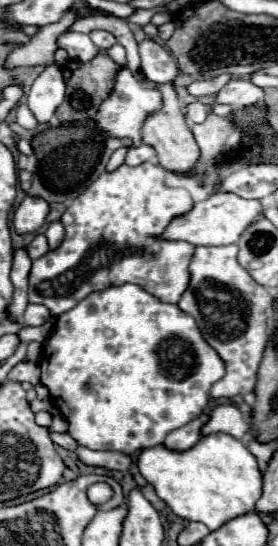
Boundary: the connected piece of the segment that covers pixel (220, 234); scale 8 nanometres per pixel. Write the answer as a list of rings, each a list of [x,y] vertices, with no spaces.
[[[214,193],[208,199],[194,203],[194,207],[172,219],[172,225],[168,225],[168,229],[160,235],[160,239],[168,239],[168,241],[188,241],[194,247],[200,245],[208,245],[208,247],[216,247],[216,245],[230,245],[230,243],[238,243],[240,235],[244,233],[244,229],[258,217],[260,213],[260,201],[256,199],[242,199],[234,193]]]

